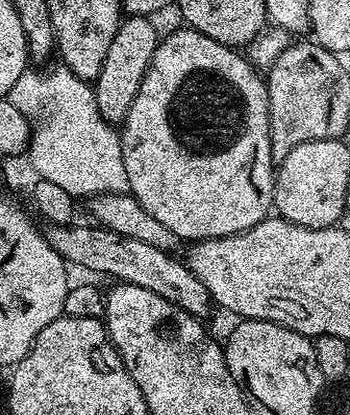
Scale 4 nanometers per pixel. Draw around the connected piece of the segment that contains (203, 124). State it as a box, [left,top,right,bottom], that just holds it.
[120,29,274,241]

